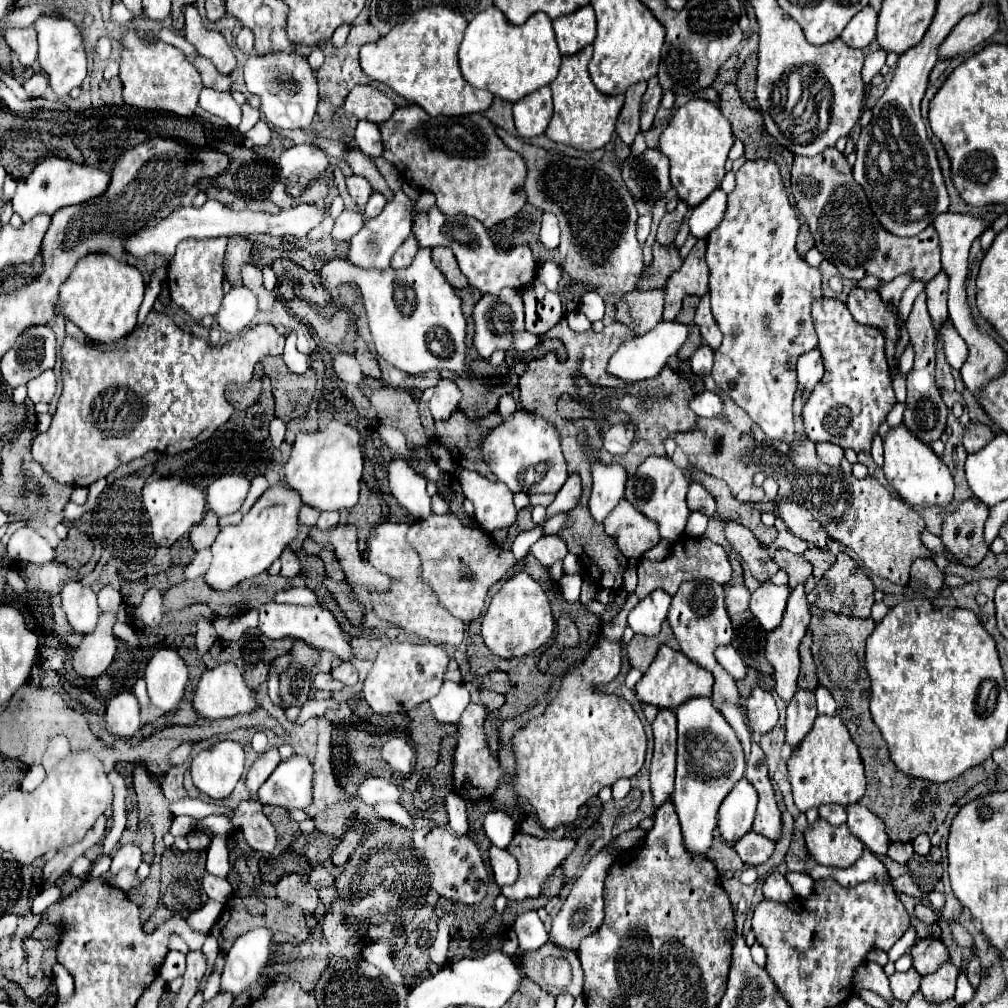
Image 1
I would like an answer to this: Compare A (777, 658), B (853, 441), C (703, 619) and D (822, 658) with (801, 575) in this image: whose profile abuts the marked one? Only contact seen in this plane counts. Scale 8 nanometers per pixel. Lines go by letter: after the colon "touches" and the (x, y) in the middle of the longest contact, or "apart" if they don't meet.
A: touches (796, 585)
B: apart
C: apart
D: apart

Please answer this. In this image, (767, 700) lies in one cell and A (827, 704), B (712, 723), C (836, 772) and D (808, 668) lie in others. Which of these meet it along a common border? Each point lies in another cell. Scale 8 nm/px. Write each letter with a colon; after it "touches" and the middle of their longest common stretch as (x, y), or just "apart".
A: apart
B: apart
C: apart
D: apart

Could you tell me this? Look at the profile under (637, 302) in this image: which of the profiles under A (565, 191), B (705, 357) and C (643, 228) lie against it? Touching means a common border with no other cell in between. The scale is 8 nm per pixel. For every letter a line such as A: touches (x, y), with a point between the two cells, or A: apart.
A: touches (629, 291)
B: apart
C: apart

